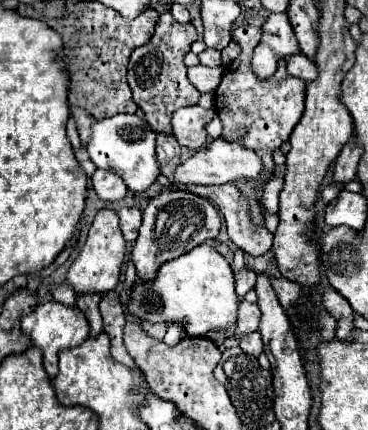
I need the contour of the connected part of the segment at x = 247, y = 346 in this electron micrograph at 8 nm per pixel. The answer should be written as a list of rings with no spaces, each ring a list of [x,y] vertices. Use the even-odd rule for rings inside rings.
[[[256,331],[256,333],[250,333],[250,335],[242,337],[242,339],[240,339],[240,349],[242,349],[244,353],[252,355],[252,357],[260,357],[262,351],[264,351],[264,345],[262,345],[262,337],[260,337],[260,333]]]

